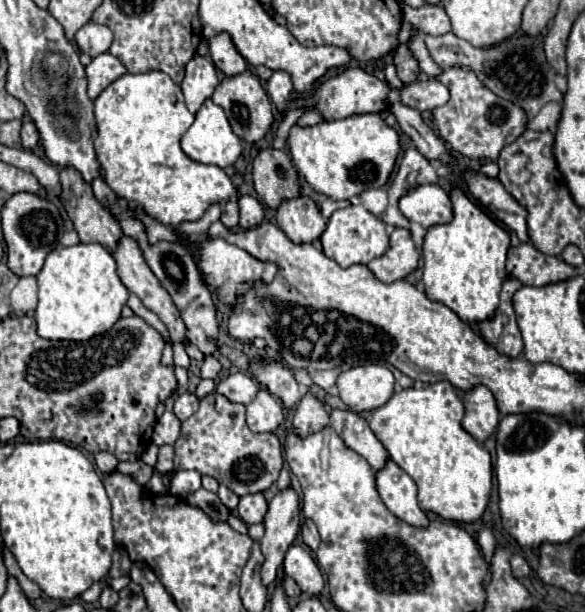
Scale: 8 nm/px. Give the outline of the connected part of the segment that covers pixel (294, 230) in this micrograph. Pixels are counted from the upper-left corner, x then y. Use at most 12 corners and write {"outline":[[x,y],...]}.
{"outline":[[308,196],[282,202],[276,224],[294,244],[326,230]]}

